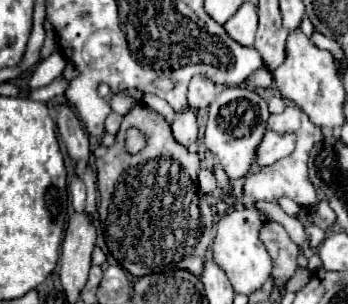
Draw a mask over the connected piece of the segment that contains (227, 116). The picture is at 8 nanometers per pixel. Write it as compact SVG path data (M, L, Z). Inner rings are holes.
M226 88L222 90L216 100L210 104L208 124L206 124L206 148L218 158L222 164L222 170L230 180L244 178L252 170L252 158L256 156L256 146L260 144L260 138L264 136L264 126L268 120L268 104L264 98L260 98L256 92L246 88Z

